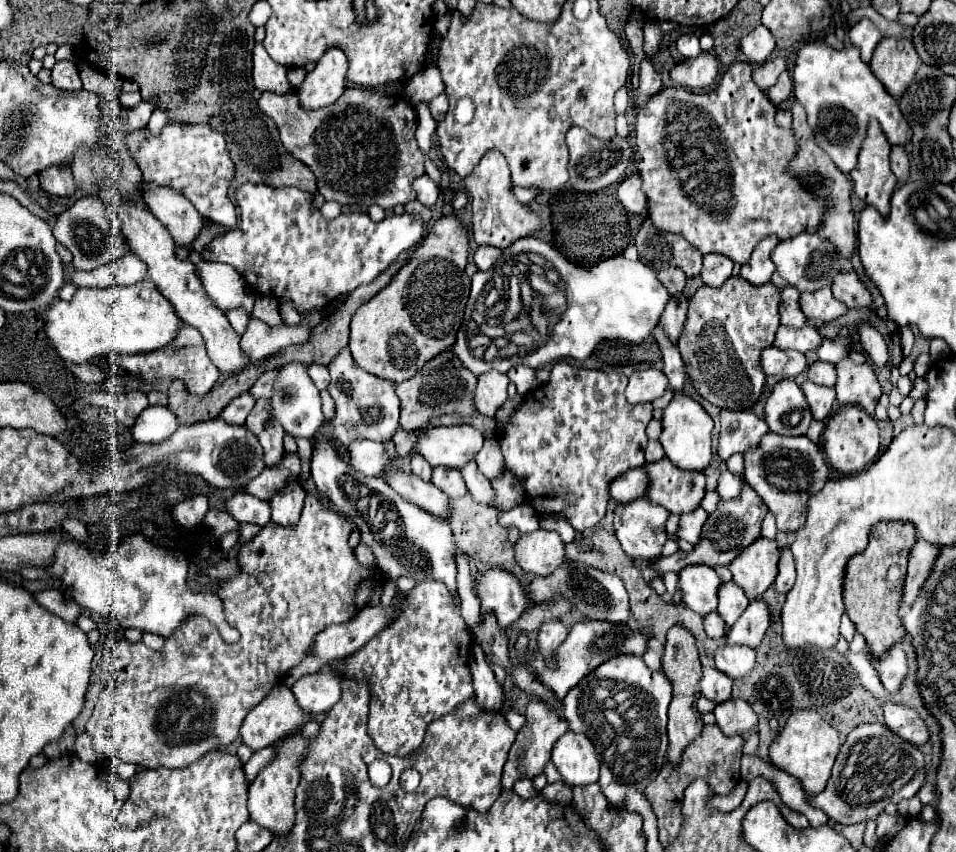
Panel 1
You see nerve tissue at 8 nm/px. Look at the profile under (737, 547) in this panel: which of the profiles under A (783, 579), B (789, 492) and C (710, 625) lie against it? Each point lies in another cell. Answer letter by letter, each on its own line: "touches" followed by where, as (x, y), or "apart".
A: apart
B: touches (757, 495)
C: apart

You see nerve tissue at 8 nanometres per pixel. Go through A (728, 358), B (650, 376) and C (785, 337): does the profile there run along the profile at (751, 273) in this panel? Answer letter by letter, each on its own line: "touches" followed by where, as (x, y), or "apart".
A: touches (751, 283)
B: apart
C: apart

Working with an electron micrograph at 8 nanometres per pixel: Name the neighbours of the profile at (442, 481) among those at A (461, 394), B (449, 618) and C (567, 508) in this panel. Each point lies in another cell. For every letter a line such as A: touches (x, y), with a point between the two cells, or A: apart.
A: apart
B: apart
C: apart

